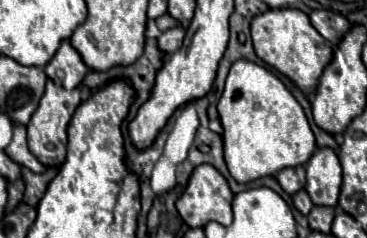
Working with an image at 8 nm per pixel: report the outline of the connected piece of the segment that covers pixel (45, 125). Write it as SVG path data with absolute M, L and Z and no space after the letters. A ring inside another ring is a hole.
M52 81L46 83L44 97L40 99L40 105L34 111L34 115L32 115L32 119L26 127L28 129L28 147L42 165L60 167L64 163L64 157L66 157L66 129L68 129L68 123L70 123L78 105L80 105L78 89L64 91L62 87L56 87Z

